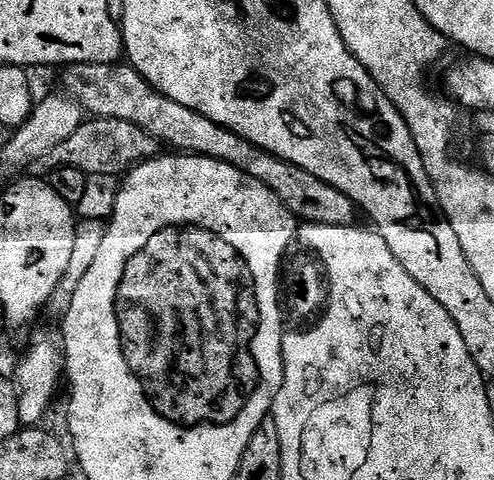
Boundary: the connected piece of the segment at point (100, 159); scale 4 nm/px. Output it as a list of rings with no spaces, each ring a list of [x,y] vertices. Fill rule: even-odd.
[[[93,117],[82,120],[79,131],[71,135],[65,142],[59,143],[52,151],[47,151],[43,159],[39,159],[31,166],[37,175],[48,175],[54,169],[75,167],[86,175],[111,175],[120,178],[122,175],[141,165],[159,153],[159,142],[143,127],[135,127],[135,123],[127,123],[123,119],[103,119]]]

